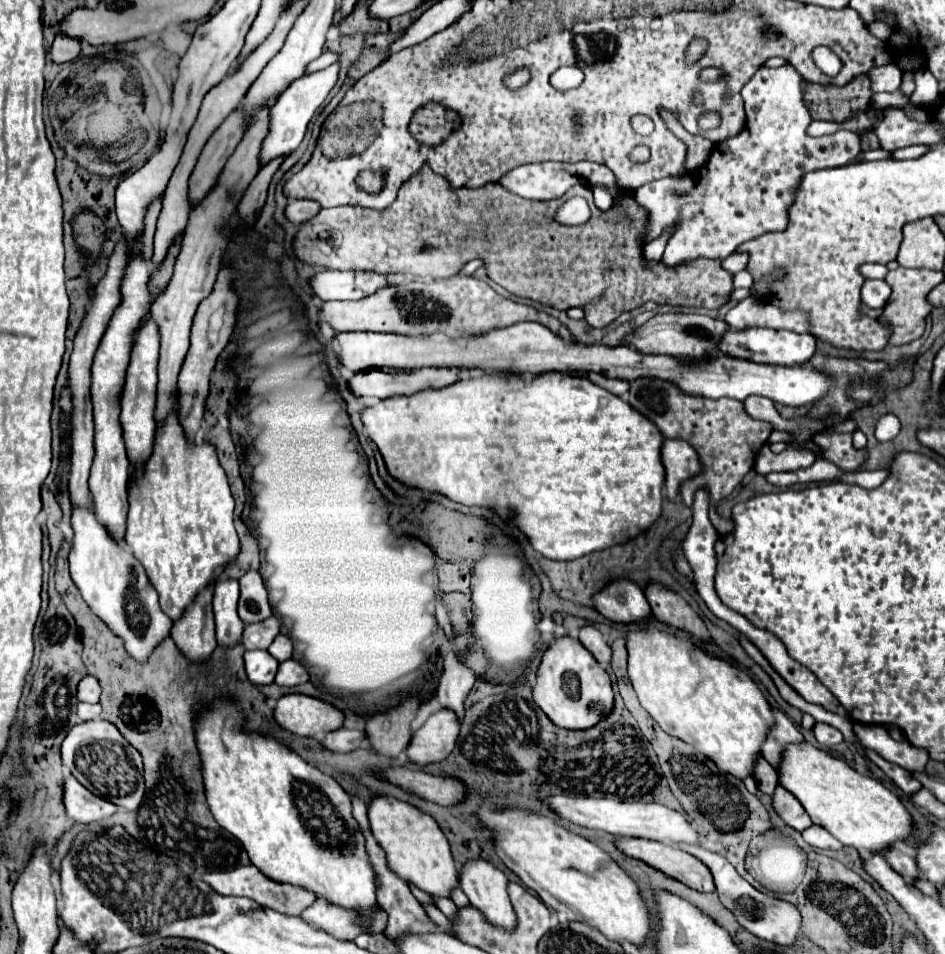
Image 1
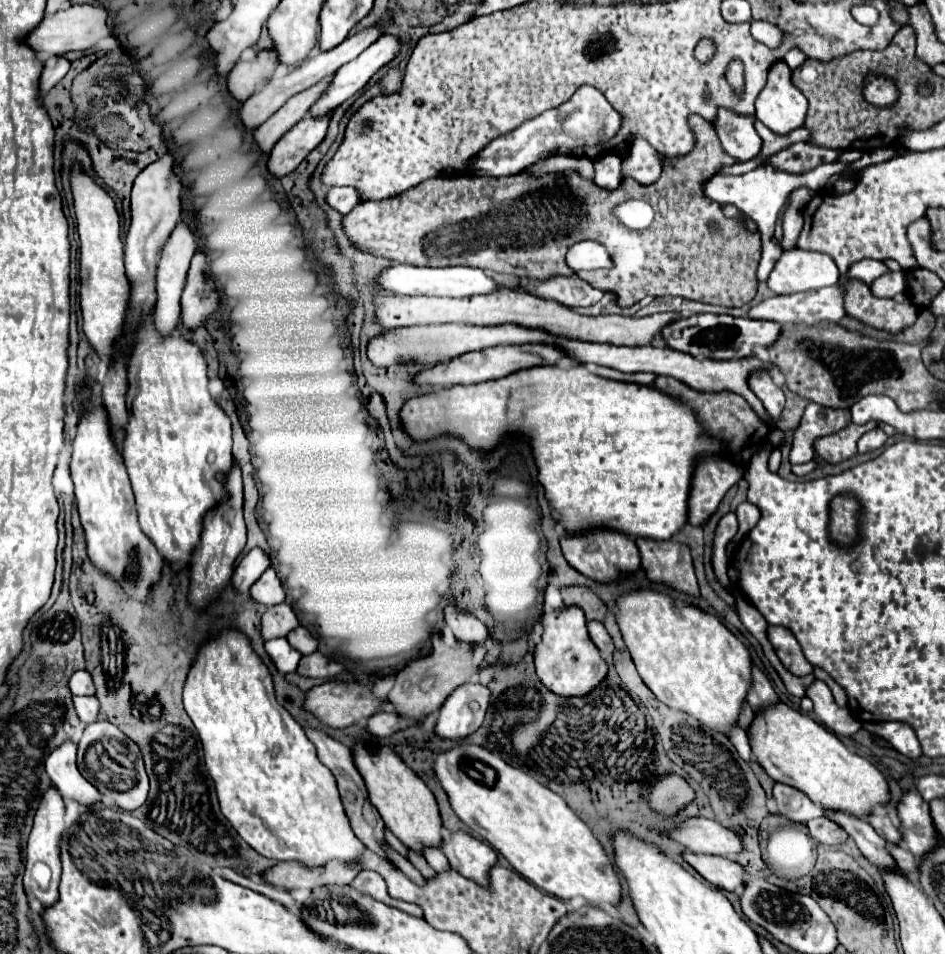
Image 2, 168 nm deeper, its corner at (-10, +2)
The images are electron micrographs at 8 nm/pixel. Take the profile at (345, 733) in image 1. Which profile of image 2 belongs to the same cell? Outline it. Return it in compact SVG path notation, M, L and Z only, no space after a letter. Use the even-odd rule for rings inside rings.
M379 712L375 716L369 718L367 722L367 730L373 736L391 736L397 730L403 728L403 716L399 716L397 712Z

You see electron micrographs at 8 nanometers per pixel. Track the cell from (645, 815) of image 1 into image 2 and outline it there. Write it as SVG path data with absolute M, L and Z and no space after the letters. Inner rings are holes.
M687 818L673 830L671 836L685 850L695 854L737 858L743 852L743 842L733 830L707 818Z

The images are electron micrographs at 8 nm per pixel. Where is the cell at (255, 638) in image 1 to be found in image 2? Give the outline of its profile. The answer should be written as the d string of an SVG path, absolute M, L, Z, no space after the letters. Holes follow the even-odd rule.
M275 604L271 606L261 622L261 632L265 640L271 638L279 638L279 636L287 636L291 630L295 630L299 626L297 614L293 612L293 608L289 604Z

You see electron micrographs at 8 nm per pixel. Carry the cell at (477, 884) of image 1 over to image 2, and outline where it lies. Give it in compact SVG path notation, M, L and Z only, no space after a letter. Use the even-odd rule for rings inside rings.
M463 830L447 832L441 842L441 852L465 878L481 882L481 886L487 886L487 870L497 864L495 850Z

